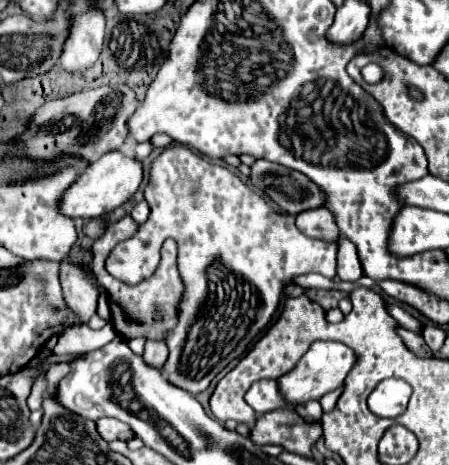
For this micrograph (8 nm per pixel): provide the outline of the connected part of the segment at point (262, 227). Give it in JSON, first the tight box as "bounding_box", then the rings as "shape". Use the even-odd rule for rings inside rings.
{"bounding_box":[106,145,336,395],"shape":[[[170,145],[152,165],[150,183],[144,191],[150,205],[150,217],[130,239],[118,243],[106,259],[106,271],[128,285],[148,279],[160,261],[160,247],[168,236],[178,243],[178,269],[186,283],[186,293],[180,303],[178,327],[168,335],[170,357],[164,365],[166,379],[192,395],[208,389],[212,379],[232,359],[238,359],[258,333],[272,321],[284,287],[298,275],[320,273],[336,277],[336,243],[310,239],[296,227],[296,217],[276,213],[258,193],[254,193],[238,175],[218,163],[210,163],[188,147]]]}

